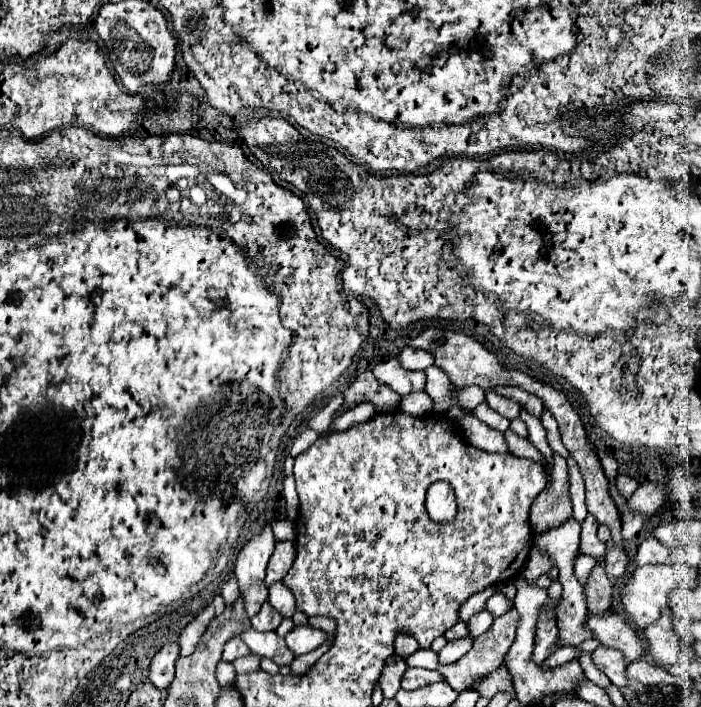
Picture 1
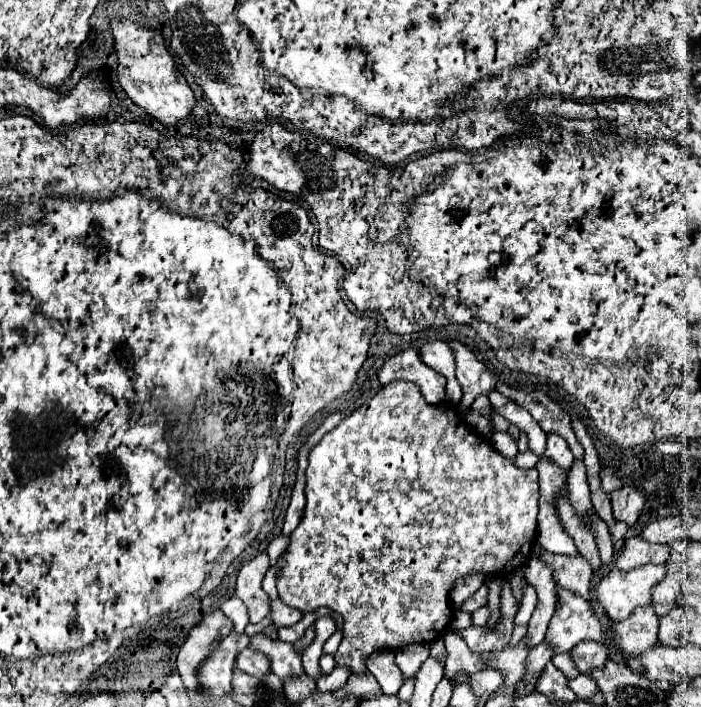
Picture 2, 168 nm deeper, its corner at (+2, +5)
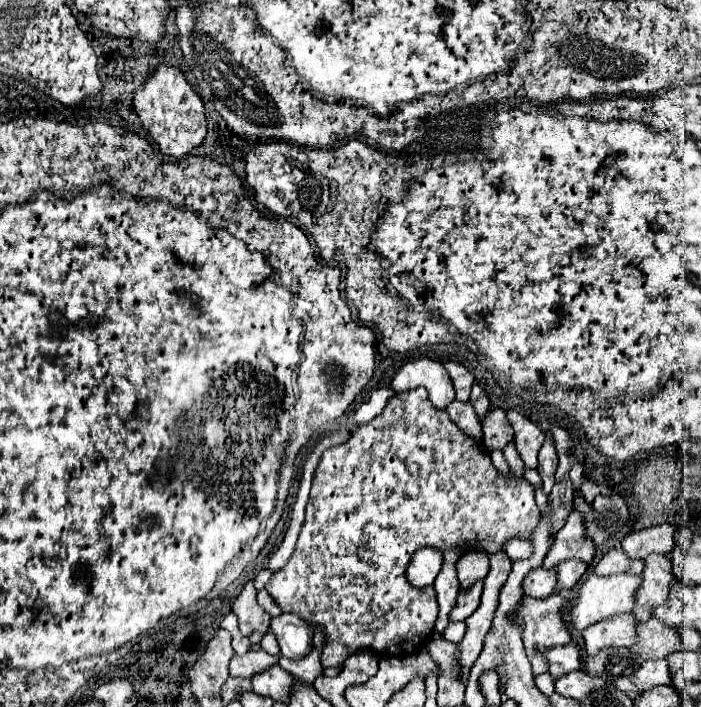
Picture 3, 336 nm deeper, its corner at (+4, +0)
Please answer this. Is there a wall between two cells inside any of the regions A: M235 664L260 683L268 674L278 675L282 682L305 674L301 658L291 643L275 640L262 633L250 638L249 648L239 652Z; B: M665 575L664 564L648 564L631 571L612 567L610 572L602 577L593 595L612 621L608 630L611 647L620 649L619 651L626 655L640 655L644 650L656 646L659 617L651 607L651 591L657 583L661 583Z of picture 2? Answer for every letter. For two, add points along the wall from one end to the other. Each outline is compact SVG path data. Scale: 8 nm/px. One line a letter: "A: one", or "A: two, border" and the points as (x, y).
A: two, border (249, 648), (261, 651), (266, 656), (272, 673)
B: two, border (650, 605), (637, 606), (627, 617), (612, 622)

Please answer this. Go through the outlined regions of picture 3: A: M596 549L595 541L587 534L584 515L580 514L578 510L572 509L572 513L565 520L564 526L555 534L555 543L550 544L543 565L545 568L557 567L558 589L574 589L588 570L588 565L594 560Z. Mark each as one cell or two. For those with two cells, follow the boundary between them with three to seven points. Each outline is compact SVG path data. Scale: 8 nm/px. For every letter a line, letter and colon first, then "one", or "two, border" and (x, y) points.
A: two, border (588, 564), (578, 557), (573, 557), (564, 559), (557, 566)

